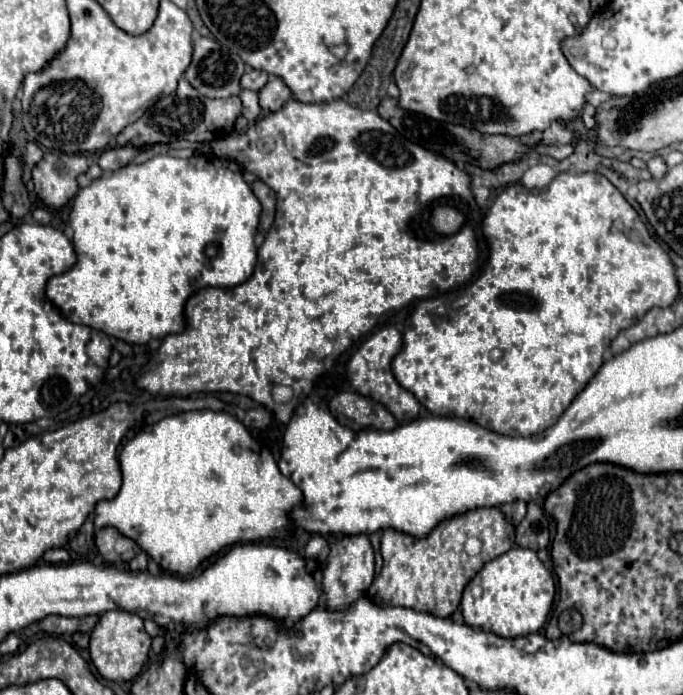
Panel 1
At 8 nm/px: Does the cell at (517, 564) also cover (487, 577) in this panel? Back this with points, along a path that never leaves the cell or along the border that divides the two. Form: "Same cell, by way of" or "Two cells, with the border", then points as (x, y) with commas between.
Same cell, by way of (519, 579), (498, 575), (491, 573)

